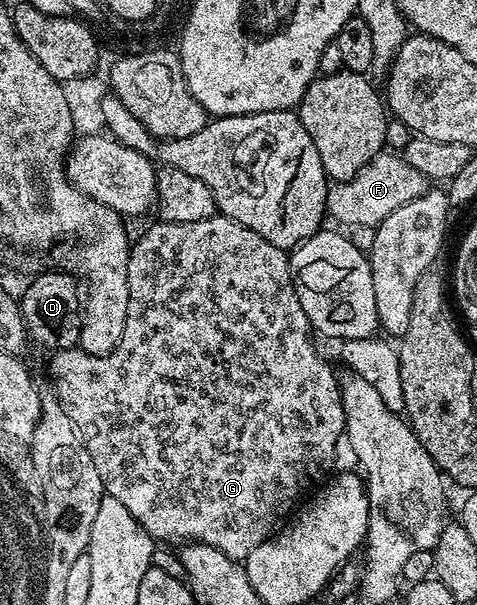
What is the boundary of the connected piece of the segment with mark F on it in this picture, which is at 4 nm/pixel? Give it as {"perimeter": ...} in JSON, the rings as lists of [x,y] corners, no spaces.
{"perimeter":[[[384,150],[374,156],[364,168],[351,180],[336,183],[327,193],[327,210],[330,219],[339,224],[351,224],[360,228],[377,226],[397,206],[405,206],[405,202],[413,202],[421,194],[429,191],[429,181],[421,174],[421,170],[413,170],[402,155],[395,156],[390,150]]]}

